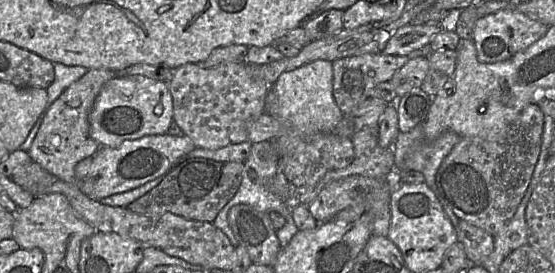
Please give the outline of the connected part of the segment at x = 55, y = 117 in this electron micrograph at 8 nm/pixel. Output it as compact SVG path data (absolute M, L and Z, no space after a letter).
M89 69L79 80L70 85L48 106L41 118L38 132L27 151L30 158L47 172L69 184L76 184L75 167L87 157L93 157L100 145L89 134L89 114L96 97L103 86L111 79L118 77L118 72Z

